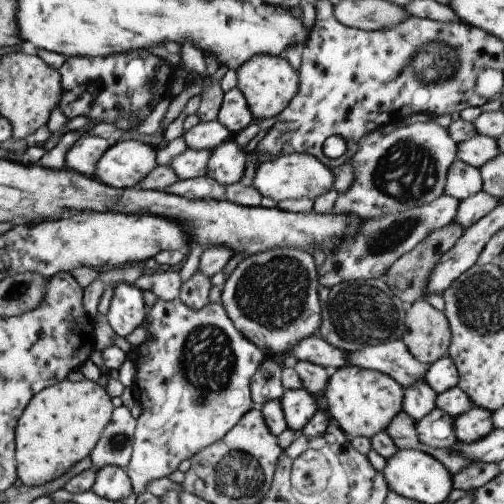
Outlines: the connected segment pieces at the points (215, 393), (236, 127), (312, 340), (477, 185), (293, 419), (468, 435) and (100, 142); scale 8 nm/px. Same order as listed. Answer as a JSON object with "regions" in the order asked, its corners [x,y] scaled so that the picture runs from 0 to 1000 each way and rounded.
{"regions":[[[[353,591],[341,597],[325,597],[312,593],[300,611],[292,611],[286,639],[280,643],[292,653],[294,677],[280,681],[270,690],[264,690],[254,706],[260,708],[268,724],[268,766],[276,774],[274,800],[280,804],[280,819],[270,831],[266,845],[266,859],[262,869],[262,895],[256,917],[246,929],[248,940],[256,946],[262,976],[272,984],[288,972],[288,964],[300,952],[335,944],[343,933],[351,931],[361,913],[377,911],[397,893],[413,887],[417,881],[440,873],[442,863],[470,841],[470,835],[494,812],[502,810],[500,790],[496,788],[494,756],[498,744],[504,742],[514,720],[526,712],[524,698],[510,690],[500,679],[494,679],[464,647],[454,629],[446,623],[444,611],[438,603],[411,601],[397,617],[385,617],[371,611]]],[[[470,173],[440,187],[429,240],[458,262],[460,272],[502,242],[490,204]]],[[[629,663],[589,681],[573,702],[585,706],[591,716],[609,716],[643,730],[653,744],[663,734],[692,724],[683,696],[649,683]]],[[[907,313],[895,323],[881,357],[883,387],[913,399],[954,379],[954,371],[956,353],[948,331],[937,331]]],[[[605,772],[563,774],[554,792],[567,845],[579,855],[599,853],[631,812],[625,786]]],[[[946,806],[901,829],[901,859],[913,879],[937,879],[966,865],[980,849],[976,819]]],[[[157,272],[145,290],[129,304],[129,335],[181,351],[196,312],[218,292],[218,282],[206,274]]]]}

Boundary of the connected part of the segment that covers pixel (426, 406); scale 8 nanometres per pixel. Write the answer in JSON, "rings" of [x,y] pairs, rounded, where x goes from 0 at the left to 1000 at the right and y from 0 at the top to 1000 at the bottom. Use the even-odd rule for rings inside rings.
{"rings":[[[825,758],[817,768],[802,770],[800,778],[798,815],[823,839],[865,810],[867,782],[845,758]]]}

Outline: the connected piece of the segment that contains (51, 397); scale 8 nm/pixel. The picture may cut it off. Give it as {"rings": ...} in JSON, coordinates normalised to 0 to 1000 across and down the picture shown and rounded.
{"rings":[[[129,750],[121,758],[111,758],[71,778],[38,823],[28,849],[28,907],[34,948],[50,964],[73,964],[101,956],[101,952],[129,940],[141,925],[179,901],[200,865],[200,855],[216,837],[224,812],[220,790],[206,770],[192,758],[187,760],[173,752],[141,758]]]}

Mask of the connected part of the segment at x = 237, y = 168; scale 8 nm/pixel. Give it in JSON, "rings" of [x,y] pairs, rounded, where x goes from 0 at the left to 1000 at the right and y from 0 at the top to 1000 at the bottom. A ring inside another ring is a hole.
{"rings":[[[458,272],[437,282],[419,302],[409,325],[409,347],[444,371],[466,365],[486,337],[482,298]]]}

